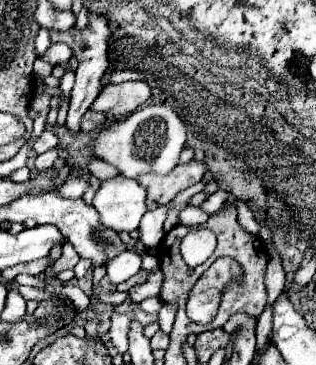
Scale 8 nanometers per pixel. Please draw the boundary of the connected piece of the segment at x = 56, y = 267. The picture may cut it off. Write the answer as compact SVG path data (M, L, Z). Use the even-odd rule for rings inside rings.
M65 243L65 245L63 245L63 255L47 267L45 277L47 277L47 279L53 279L57 273L61 273L61 271L65 271L65 269L73 269L73 267L77 265L77 261L79 261L79 255L77 255L75 249L71 247L71 243Z

